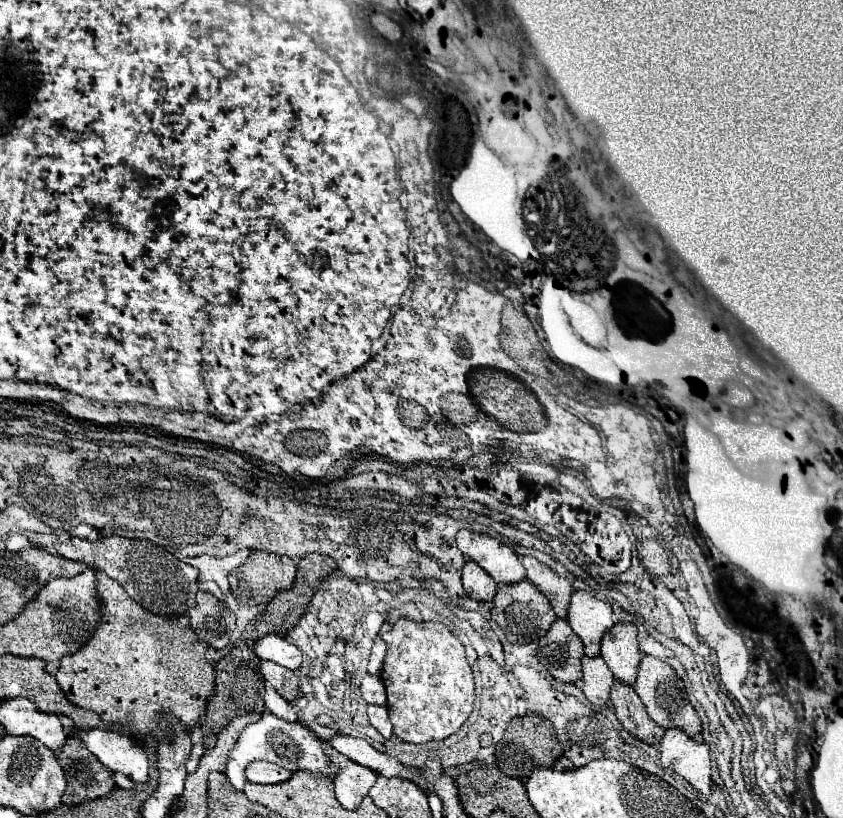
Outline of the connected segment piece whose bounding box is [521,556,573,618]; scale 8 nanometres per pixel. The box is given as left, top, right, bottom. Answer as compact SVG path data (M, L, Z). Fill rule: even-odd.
M533 556L521 558L521 564L527 570L527 578L549 598L555 614L559 618L565 618L567 608L569 608L569 600L573 594L571 582L567 578L557 576L549 566L545 566L543 562L539 562Z

